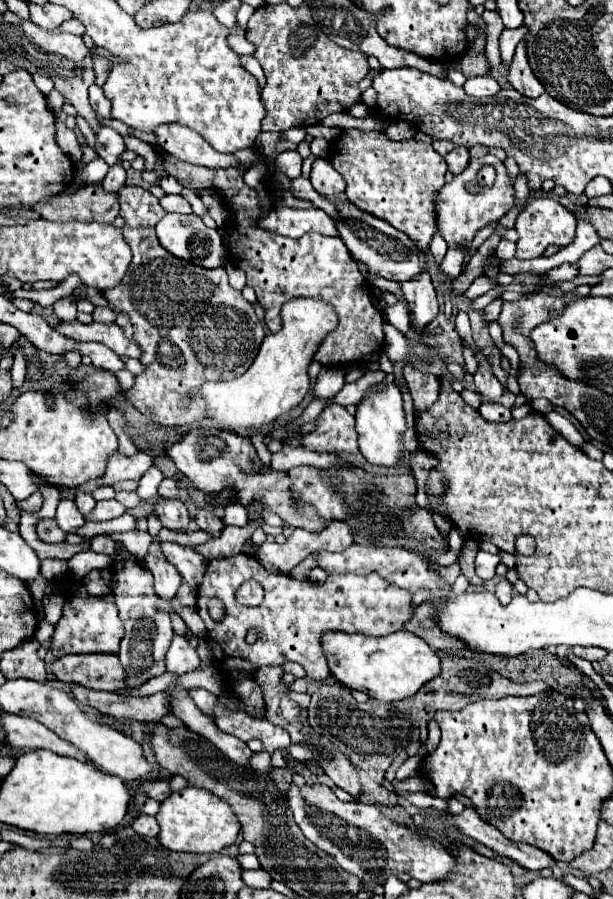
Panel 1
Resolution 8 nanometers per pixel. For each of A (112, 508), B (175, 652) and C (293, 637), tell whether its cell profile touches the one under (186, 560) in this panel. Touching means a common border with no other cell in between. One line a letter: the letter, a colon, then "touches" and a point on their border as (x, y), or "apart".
A: apart
B: apart
C: touches (203, 575)

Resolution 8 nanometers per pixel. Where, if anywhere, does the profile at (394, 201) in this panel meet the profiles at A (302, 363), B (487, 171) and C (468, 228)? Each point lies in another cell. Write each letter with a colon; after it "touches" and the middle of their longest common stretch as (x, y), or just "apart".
A: apart
B: apart
C: touches (436, 217)

